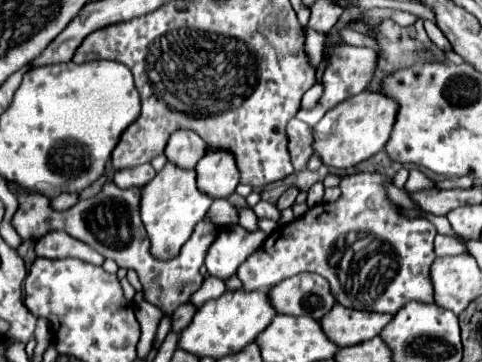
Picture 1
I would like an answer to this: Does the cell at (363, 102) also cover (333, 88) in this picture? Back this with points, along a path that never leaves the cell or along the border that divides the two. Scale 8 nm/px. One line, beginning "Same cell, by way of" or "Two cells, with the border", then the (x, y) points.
Two cells, with the border (313, 128), (324, 118), (324, 115), (330, 109), (366, 90)

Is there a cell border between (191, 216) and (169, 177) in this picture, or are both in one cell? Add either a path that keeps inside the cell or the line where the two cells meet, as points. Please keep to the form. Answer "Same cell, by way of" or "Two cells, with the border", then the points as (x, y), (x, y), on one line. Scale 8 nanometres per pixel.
Same cell, by way of (175, 198)

